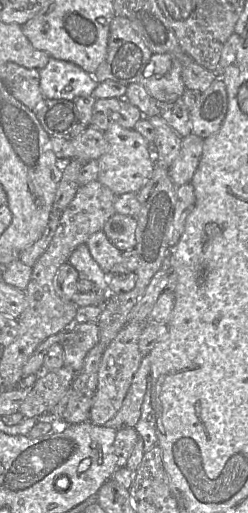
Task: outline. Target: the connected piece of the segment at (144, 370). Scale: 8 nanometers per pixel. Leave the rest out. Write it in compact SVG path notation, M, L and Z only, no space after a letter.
M144 356L132 379L122 407L117 414L106 423L106 426L112 427L117 431L124 428L135 428L141 417L142 404L148 388L148 381L150 381L150 374L150 358L149 356Z

